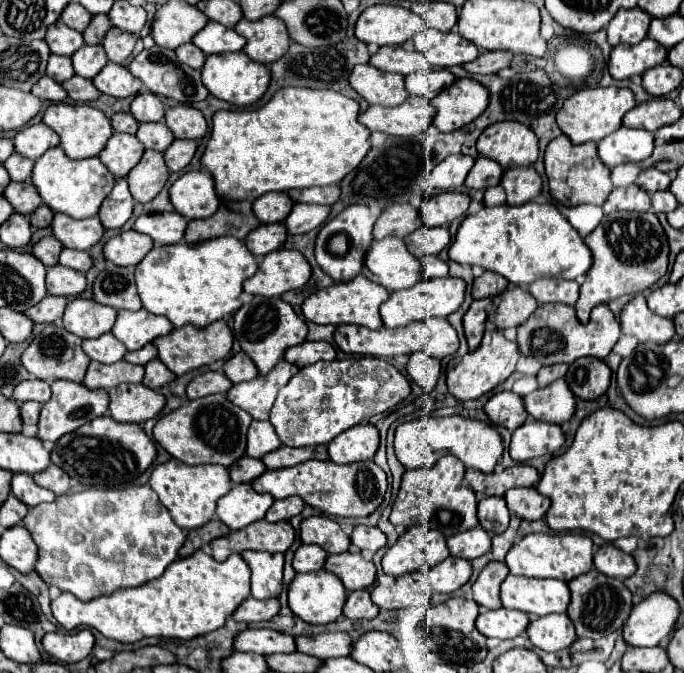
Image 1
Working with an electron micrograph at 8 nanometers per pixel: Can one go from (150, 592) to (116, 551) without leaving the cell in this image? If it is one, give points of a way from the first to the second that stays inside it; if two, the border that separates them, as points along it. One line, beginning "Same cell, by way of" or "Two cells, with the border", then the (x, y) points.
Two cells, with the border (87, 602), (105, 595), (115, 594), (115, 591), (118, 590), (135, 588), (151, 582), (153, 579), (158, 579), (167, 570), (167, 567), (178, 558)

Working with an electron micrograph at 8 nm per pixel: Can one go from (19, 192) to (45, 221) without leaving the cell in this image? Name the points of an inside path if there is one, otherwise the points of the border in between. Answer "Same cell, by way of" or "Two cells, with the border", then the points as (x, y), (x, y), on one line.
Two cells, with the border (28, 216), (31, 215), (31, 213), (34, 213), (37, 207), (40, 207), (42, 204), (44, 204)

